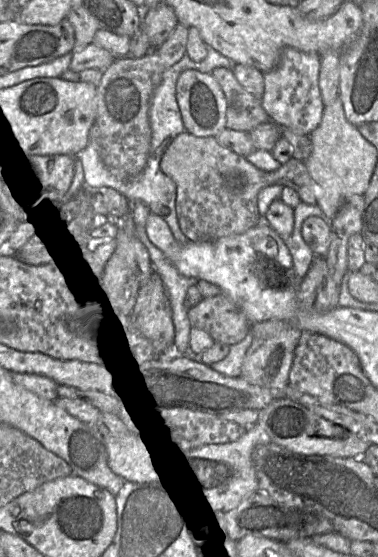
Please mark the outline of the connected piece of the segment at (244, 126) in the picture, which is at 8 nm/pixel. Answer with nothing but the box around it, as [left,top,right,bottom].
[211,67,268,132]

